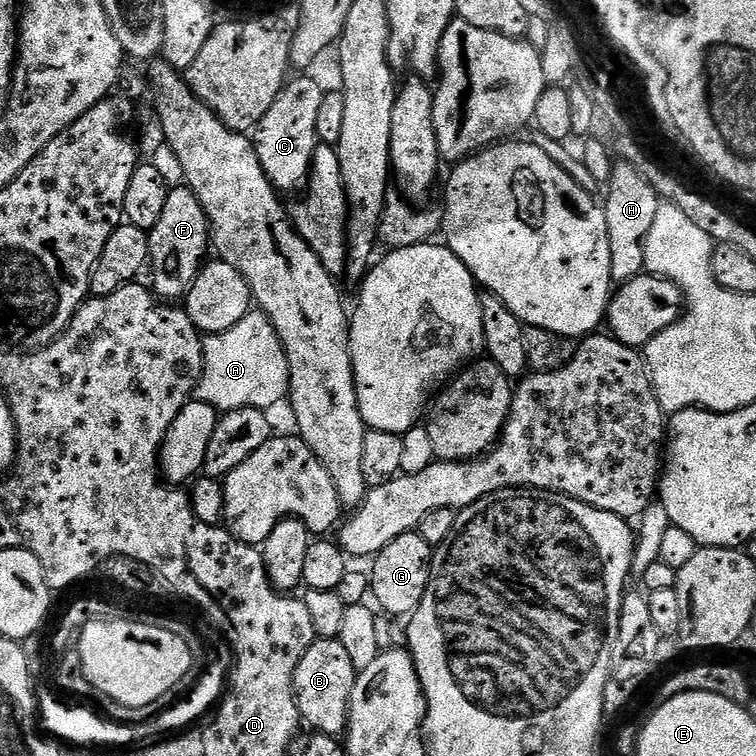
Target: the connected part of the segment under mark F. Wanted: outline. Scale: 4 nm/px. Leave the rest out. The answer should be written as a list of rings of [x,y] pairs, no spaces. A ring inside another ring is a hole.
[[[186,186],[173,187],[166,198],[166,207],[162,209],[162,218],[148,232],[150,242],[150,273],[152,281],[150,287],[157,297],[164,302],[180,302],[185,299],[194,282],[194,278],[200,273],[206,263],[206,257],[210,252],[210,237],[208,234],[208,219],[198,202],[198,198]]]

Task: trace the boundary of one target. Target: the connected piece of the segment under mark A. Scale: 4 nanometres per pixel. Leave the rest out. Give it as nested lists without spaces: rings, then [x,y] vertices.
[[[250,310],[230,330],[209,332],[203,337],[204,341],[204,369],[200,381],[196,383],[195,399],[209,404],[211,408],[221,413],[243,408],[263,408],[272,410],[275,404],[289,399],[290,366],[286,362],[286,350],[266,314],[259,310]]]

